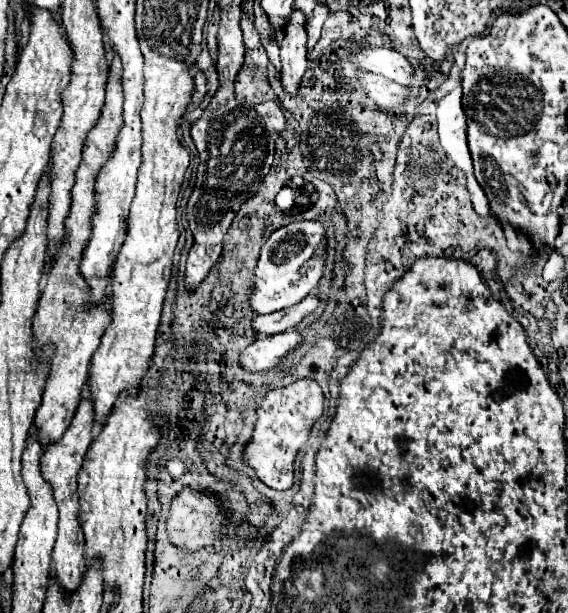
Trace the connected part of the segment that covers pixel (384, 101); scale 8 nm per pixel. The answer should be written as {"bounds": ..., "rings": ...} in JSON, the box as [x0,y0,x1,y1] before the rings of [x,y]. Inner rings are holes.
{"bounds":[358,71,408,107],"rings":[[[360,71],[358,81],[360,81],[362,91],[366,91],[366,95],[380,107],[394,107],[408,99],[408,87],[398,85],[382,75]]]}

